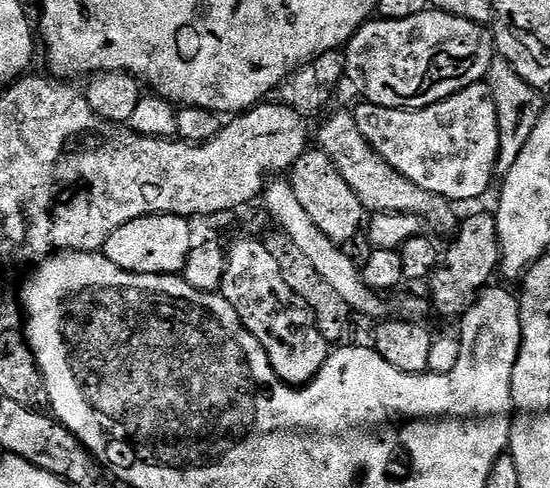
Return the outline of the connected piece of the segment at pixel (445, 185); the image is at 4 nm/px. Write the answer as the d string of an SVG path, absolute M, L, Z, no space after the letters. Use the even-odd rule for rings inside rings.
M480 82L437 102L428 108L386 108L366 102L354 109L355 121L361 134L373 146L377 154L393 170L405 174L409 182L421 186L421 190L429 190L447 200L475 200L483 196L496 179L495 164L499 160L499 130L497 128L497 106L493 102L493 94L485 82Z

